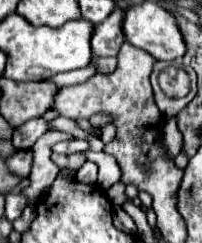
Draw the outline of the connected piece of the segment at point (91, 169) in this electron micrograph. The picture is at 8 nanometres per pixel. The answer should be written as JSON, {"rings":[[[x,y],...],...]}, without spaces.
{"rings":[[[86,160],[84,162],[84,166],[78,170],[78,174],[76,174],[76,178],[80,180],[80,182],[96,182],[96,176],[98,176],[98,166],[94,164],[94,162],[90,162],[90,160]]]}

